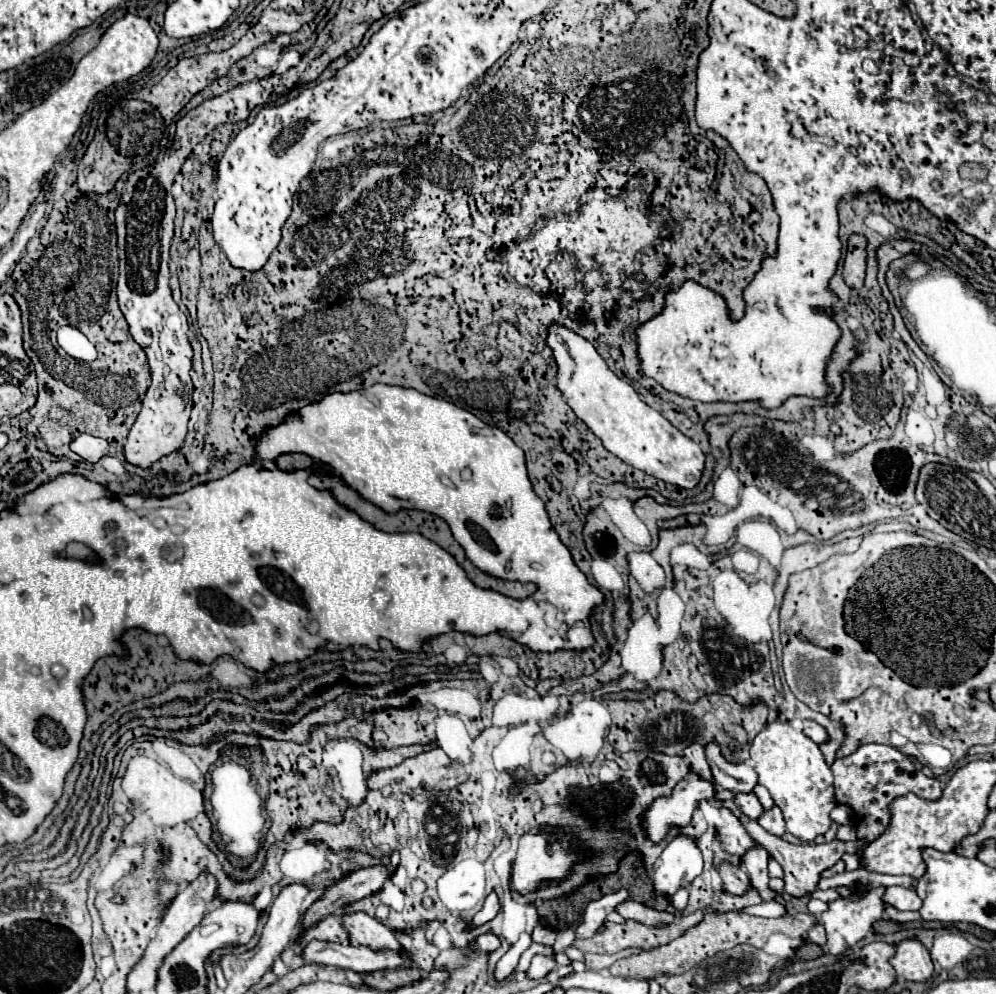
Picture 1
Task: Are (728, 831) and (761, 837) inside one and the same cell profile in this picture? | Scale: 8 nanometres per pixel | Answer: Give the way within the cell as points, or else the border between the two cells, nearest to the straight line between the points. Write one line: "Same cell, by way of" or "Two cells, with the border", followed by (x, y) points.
Two cells, with the border (721, 807), (728, 808), (733, 812), (756, 845)

